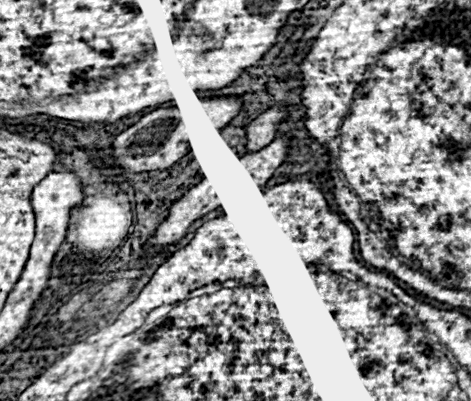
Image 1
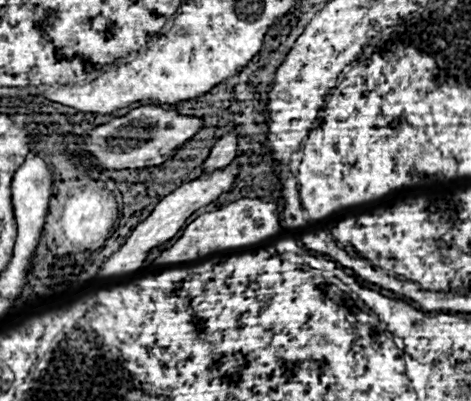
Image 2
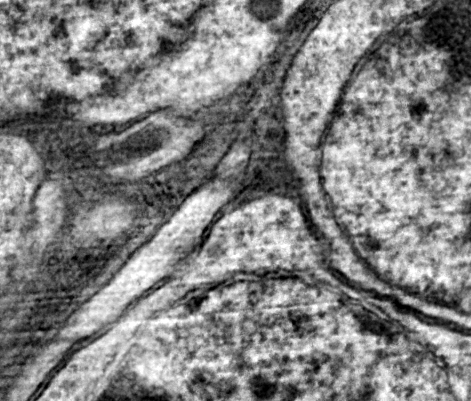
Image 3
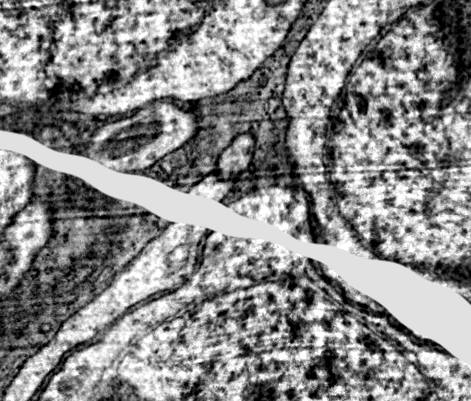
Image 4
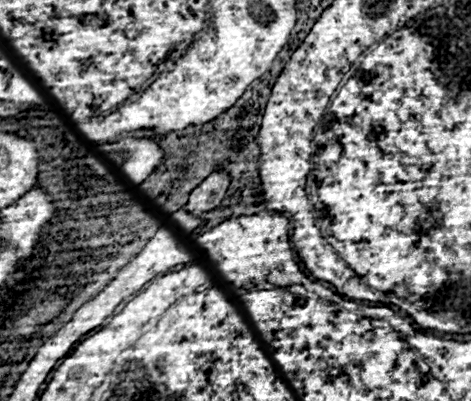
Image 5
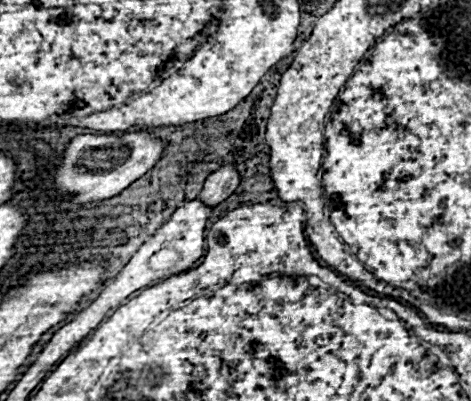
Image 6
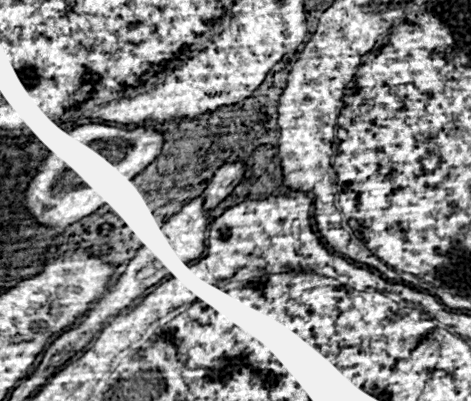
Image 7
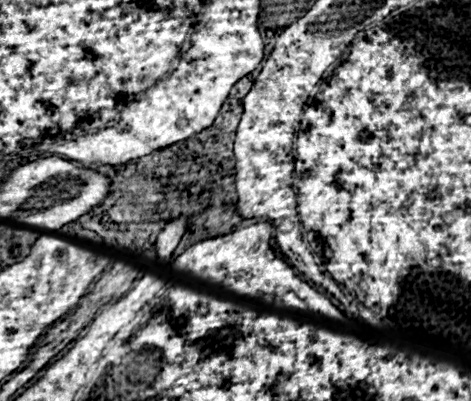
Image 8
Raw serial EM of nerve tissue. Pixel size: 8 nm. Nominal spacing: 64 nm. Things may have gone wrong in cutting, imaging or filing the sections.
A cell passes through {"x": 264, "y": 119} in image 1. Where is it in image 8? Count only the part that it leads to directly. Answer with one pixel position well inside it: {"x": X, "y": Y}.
{"x": 172, "y": 235}

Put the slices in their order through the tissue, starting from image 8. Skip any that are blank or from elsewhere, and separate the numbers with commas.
8, 7, 6, 5, 4, 3, 2, 1

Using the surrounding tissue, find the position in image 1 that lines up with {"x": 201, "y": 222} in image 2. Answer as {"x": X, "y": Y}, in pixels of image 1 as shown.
{"x": 210, "y": 228}

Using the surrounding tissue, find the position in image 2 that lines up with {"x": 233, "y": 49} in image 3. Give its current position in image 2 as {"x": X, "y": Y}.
{"x": 217, "y": 48}

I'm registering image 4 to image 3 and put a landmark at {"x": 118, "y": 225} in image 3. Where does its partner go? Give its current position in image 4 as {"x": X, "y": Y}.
{"x": 112, "y": 238}

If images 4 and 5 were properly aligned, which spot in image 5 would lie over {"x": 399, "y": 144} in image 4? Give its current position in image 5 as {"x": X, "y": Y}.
{"x": 389, "y": 155}

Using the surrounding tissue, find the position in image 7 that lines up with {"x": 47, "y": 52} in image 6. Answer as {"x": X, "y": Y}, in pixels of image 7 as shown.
{"x": 55, "y": 43}

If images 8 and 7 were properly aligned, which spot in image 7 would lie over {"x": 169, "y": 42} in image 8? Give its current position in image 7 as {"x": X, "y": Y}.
{"x": 213, "y": 17}

